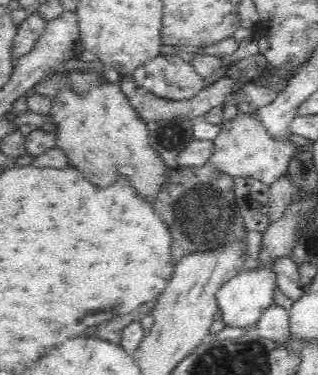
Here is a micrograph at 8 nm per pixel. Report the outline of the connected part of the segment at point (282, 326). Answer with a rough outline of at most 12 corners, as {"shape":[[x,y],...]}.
{"shape":[[272,302],[257,320],[259,336],[289,341],[289,312]]}

